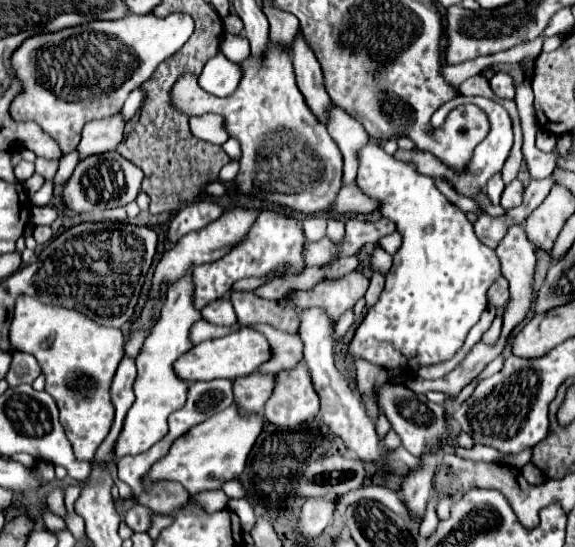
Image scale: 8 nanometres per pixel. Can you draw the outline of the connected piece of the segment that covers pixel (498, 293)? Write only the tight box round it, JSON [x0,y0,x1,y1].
[489,278,509,306]

